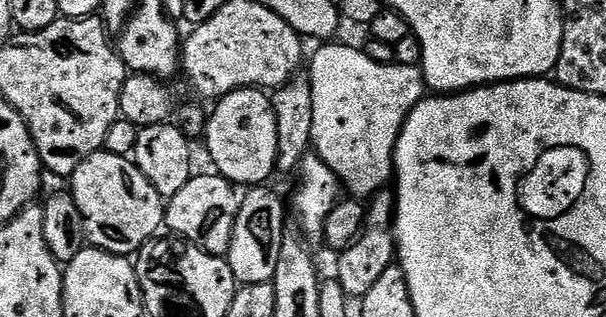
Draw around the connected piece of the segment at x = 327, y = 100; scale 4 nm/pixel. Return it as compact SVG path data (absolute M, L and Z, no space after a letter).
M327 42L320 45L323 47L312 56L309 71L307 71L307 77L312 88L312 107L314 109L314 119L312 121L313 150L335 172L337 178L342 182L342 185L348 190L348 193L350 190L352 197L359 200L369 200L378 191L386 189L394 177L395 167L393 165L393 154L397 149L398 138L401 135L406 120L409 118L409 114L422 98L424 98L427 92L424 71L420 67L413 65L399 65L397 63L389 63L387 65L379 64L377 61L371 60L369 54L365 53L364 49L360 47L341 46L335 43Z

